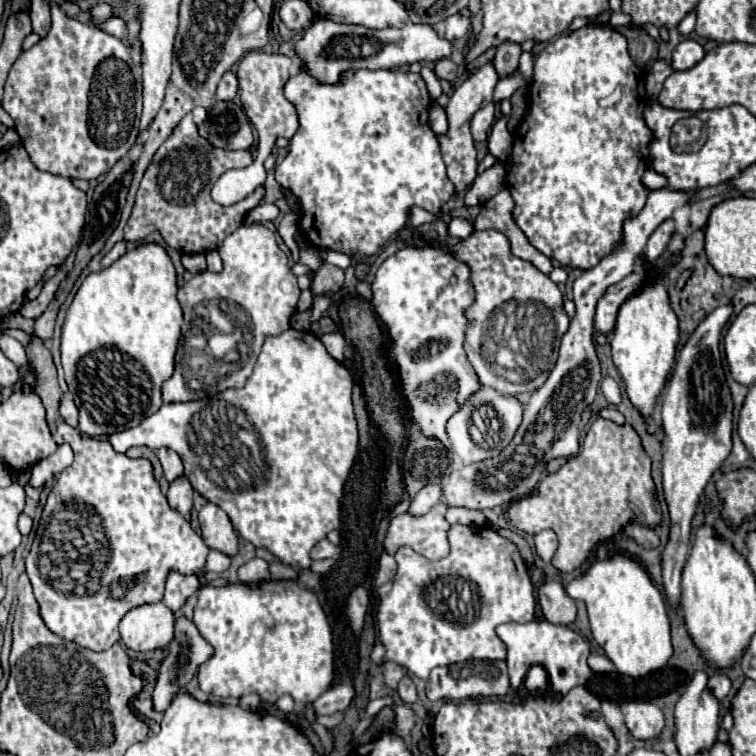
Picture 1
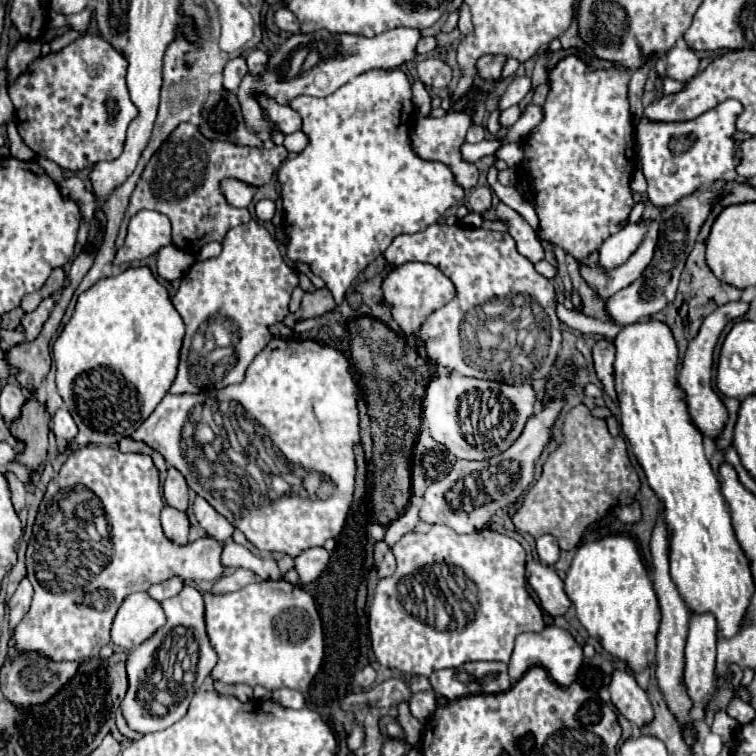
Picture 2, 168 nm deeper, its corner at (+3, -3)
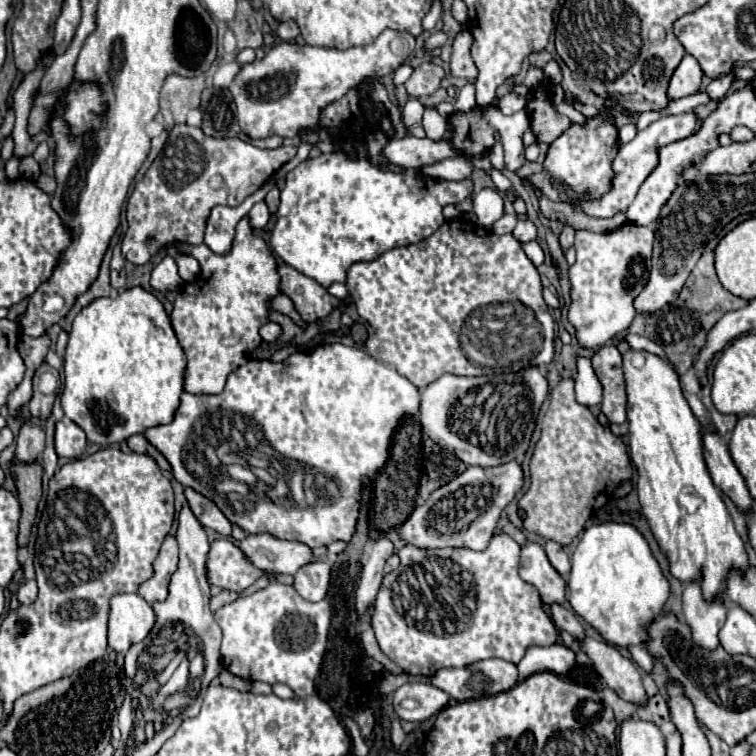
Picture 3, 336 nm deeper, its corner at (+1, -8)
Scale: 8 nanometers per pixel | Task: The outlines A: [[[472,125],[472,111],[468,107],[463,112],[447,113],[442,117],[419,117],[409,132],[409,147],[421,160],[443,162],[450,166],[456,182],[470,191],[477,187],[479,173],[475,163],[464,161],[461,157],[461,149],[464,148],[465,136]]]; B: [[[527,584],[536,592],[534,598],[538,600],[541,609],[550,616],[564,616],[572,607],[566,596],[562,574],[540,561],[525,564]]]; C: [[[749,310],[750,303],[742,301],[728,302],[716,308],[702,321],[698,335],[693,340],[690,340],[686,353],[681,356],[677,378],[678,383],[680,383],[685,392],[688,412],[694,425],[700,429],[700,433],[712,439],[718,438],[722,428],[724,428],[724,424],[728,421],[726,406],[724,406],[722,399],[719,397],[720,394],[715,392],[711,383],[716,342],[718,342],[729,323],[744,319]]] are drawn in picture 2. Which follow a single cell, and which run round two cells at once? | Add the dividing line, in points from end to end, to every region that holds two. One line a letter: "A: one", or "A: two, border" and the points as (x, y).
A: one
B: one
C: one

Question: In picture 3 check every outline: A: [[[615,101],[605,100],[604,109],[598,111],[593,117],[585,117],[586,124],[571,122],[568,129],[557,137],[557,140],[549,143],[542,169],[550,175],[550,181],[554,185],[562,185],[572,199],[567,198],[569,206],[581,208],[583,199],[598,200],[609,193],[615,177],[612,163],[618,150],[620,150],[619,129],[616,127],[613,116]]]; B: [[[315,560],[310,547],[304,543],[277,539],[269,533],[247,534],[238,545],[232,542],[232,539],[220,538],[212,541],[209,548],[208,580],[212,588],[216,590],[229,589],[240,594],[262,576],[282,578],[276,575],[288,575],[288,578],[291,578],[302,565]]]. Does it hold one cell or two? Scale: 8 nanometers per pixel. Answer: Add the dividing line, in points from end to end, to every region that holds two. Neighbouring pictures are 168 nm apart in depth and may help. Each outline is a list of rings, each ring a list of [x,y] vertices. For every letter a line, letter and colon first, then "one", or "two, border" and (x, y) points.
A: one
B: two, border (238, 545), (244, 556), (265, 574)

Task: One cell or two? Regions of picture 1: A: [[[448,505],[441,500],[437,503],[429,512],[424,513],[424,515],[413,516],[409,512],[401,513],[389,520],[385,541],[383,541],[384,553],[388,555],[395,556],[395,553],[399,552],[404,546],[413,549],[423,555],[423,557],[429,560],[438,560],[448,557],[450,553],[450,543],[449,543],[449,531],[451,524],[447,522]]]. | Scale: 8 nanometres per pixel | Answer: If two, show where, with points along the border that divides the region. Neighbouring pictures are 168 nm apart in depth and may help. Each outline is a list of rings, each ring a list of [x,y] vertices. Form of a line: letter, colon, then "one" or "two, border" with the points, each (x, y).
A: one

